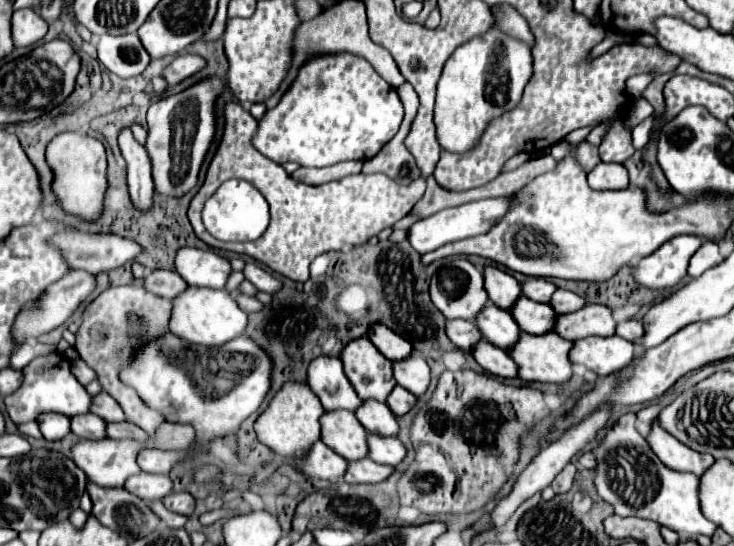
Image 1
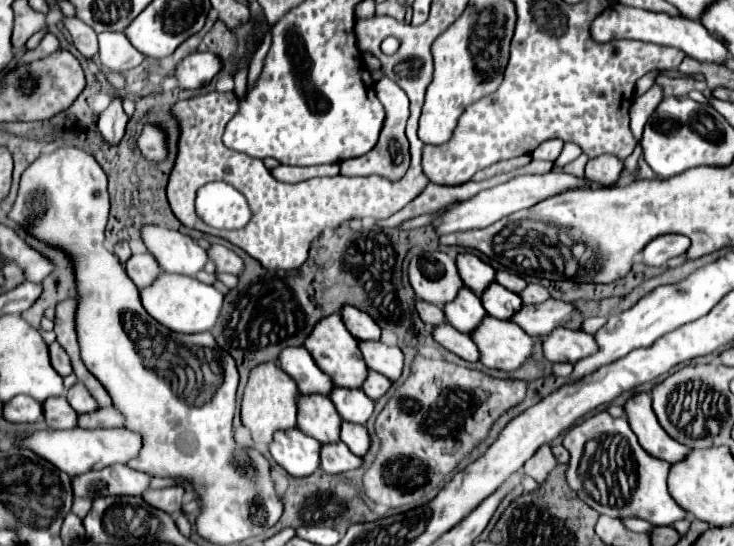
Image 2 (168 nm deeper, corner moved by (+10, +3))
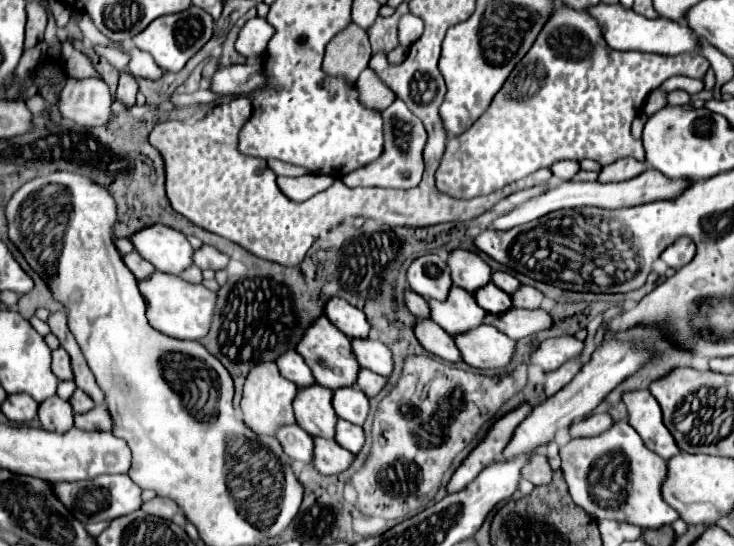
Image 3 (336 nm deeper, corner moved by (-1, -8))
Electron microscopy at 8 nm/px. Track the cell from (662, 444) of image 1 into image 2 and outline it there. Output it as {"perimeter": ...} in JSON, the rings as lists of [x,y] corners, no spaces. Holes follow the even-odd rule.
{"perimeter":[[[639,392],[631,396],[625,402],[625,412],[631,430],[637,434],[639,444],[655,458],[667,460],[669,464],[683,460],[683,456],[689,452],[687,446],[673,440],[659,424],[653,408],[651,408],[651,396],[647,392]]]}

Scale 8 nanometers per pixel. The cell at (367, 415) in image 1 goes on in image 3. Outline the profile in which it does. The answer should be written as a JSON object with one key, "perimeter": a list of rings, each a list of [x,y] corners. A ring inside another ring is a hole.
{"perimeter":[[[344,387],[340,391],[334,391],[332,405],[340,419],[346,419],[360,427],[364,425],[370,413],[370,401],[358,387]]]}

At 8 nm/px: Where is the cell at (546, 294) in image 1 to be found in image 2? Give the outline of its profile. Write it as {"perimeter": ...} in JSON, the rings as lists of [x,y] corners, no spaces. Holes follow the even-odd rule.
{"perimeter":[[[499,270],[499,272],[495,274],[495,280],[497,280],[501,286],[505,286],[507,290],[517,292],[517,294],[521,292],[521,288],[525,288],[525,280],[523,280],[521,276],[509,272],[509,270]]]}

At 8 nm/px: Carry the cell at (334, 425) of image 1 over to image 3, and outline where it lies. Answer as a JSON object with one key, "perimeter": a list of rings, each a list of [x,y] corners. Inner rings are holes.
{"perimeter":[[[314,385],[298,389],[298,395],[294,399],[294,415],[296,423],[308,435],[334,439],[338,415],[332,407],[332,391],[326,387]]]}

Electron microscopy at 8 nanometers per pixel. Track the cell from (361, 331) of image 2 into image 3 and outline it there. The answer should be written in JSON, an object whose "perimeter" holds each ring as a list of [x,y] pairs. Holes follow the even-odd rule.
{"perimeter":[[[330,299],[326,305],[326,317],[350,339],[368,339],[370,335],[370,323],[366,321],[366,315],[344,299]]]}

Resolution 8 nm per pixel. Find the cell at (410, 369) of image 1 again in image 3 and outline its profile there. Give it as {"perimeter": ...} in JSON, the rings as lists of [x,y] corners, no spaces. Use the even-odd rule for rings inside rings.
{"perimeter":[[[354,339],[352,341],[354,355],[360,363],[360,367],[370,369],[382,377],[390,377],[394,371],[394,359],[392,351],[382,343],[374,339]]]}

